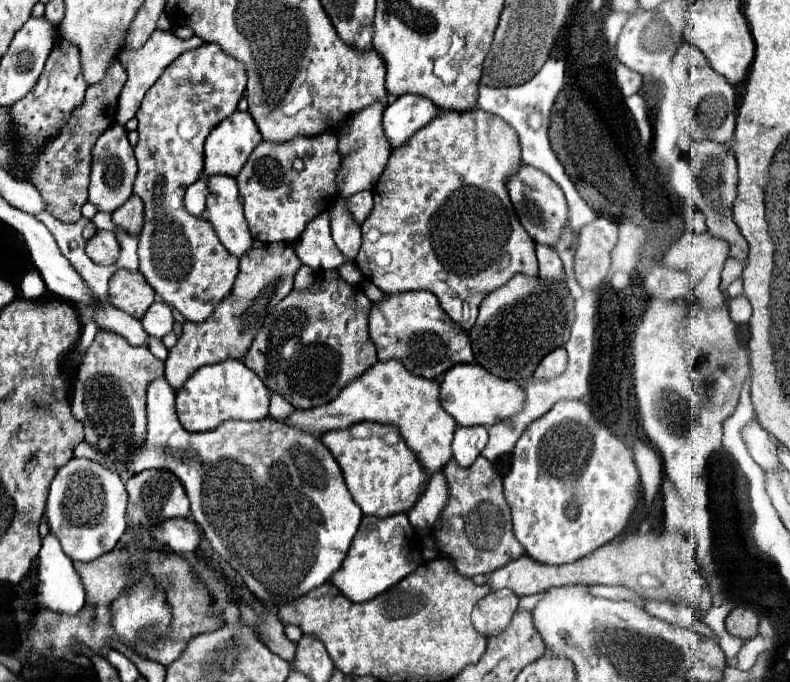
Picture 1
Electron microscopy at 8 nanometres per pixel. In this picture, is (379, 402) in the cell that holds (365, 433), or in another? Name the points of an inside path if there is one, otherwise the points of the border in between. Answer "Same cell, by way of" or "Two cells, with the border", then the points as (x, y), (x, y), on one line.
Two cells, with the border (321, 435), (329, 431), (352, 428), (357, 423), (367, 421), (397, 426), (408, 448), (420, 461), (428, 480)

